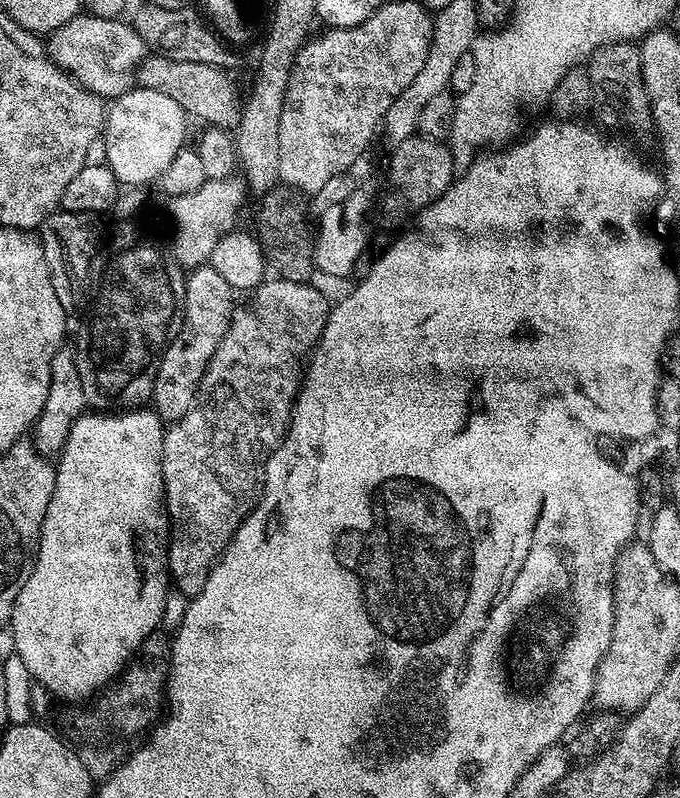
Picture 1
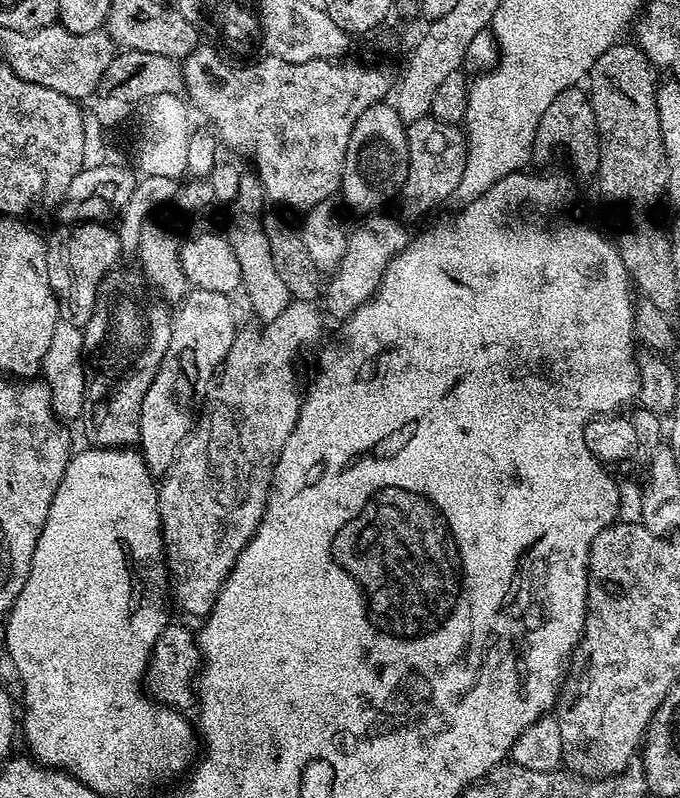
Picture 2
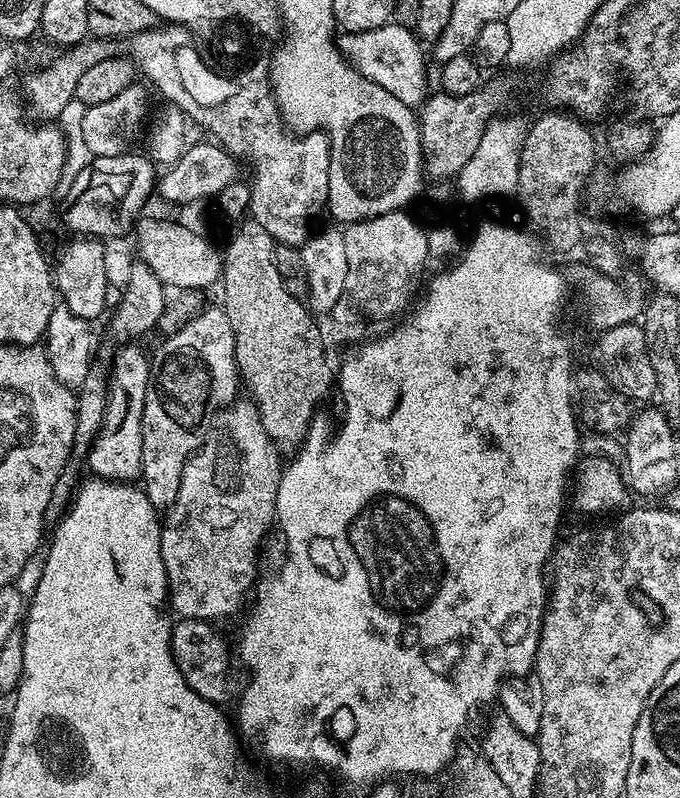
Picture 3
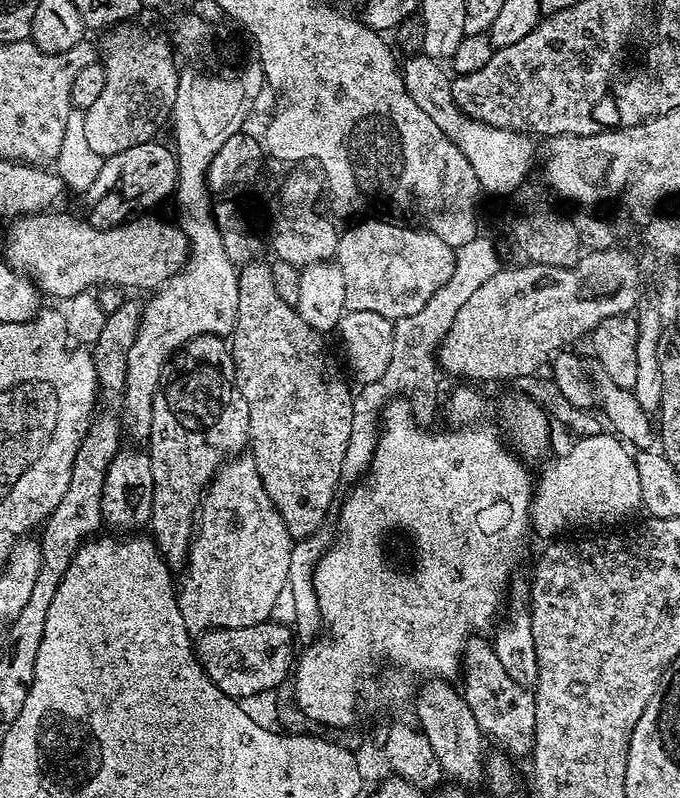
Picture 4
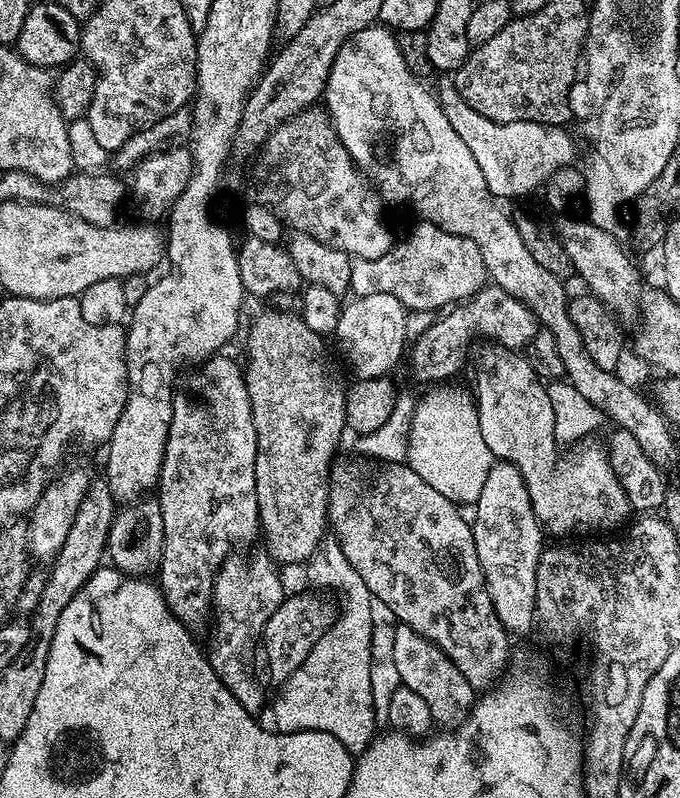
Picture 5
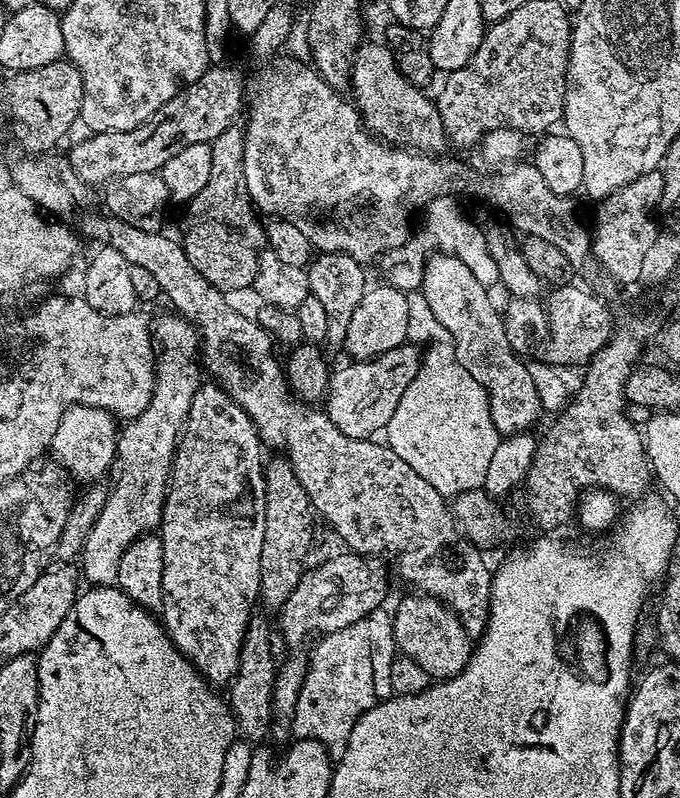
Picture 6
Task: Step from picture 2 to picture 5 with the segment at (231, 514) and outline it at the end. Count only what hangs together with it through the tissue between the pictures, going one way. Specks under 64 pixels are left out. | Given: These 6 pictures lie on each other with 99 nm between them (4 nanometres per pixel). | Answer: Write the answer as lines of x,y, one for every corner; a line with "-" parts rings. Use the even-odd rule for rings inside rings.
259,550
247,560
244,556
229,555
228,559
216,569
216,578
212,582
212,606
214,609
214,620
216,625
212,628
212,652
210,648
210,659
212,668
218,674
218,678
242,702
242,706
248,712
260,714
265,711
264,688
260,685
260,680
256,677
256,672
252,669
252,659
258,656
258,641
264,634
266,622
270,622
270,614
278,610
278,606
284,601
286,589
280,581
281,569
275,560
268,555
267,551

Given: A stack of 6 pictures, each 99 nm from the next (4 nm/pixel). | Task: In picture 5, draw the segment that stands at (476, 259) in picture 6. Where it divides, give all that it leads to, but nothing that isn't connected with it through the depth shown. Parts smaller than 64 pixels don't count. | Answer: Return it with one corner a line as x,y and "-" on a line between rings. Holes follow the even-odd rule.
421,221
412,234
402,242
397,241
386,254
374,260
353,259
351,268
351,291
357,296
370,295
376,292
390,293
411,310
430,310
433,312
445,309
450,305
462,302
475,296
487,283
482,254
470,238
461,235
446,234
440,227

